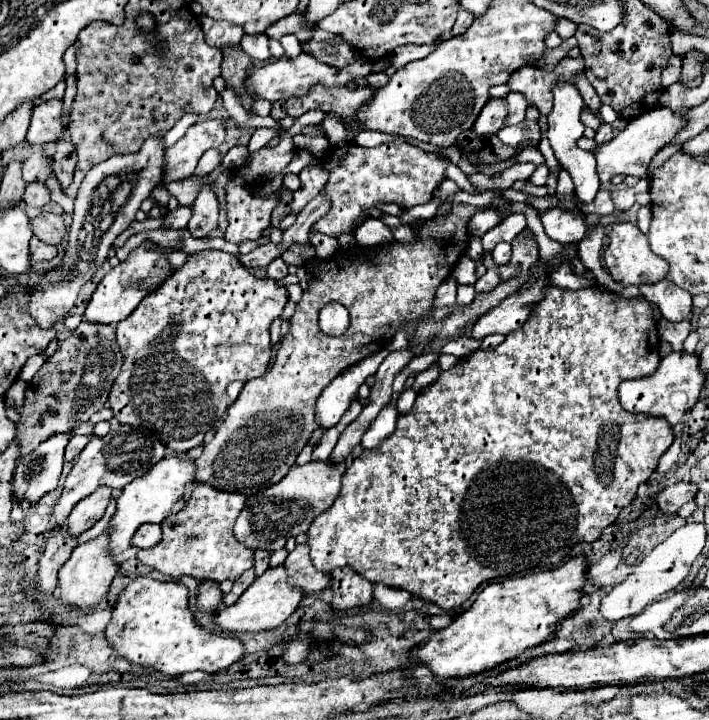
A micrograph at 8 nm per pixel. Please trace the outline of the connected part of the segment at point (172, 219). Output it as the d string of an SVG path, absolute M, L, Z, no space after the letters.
M179 206L175 212L167 214L167 218L163 222L163 228L185 228L187 222L189 222L189 216L191 216L191 208Z

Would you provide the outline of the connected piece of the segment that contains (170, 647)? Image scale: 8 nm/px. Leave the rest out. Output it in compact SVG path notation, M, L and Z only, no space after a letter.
M145 576L131 580L117 596L111 622L105 630L113 652L131 664L157 670L165 676L179 676L193 670L213 674L237 662L243 656L243 644L231 636L201 630L193 622L187 598L189 594L183 584L157 582Z

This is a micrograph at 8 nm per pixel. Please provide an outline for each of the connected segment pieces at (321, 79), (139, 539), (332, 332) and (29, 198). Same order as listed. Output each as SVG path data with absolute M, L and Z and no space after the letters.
M301 52L295 60L281 58L277 62L269 62L267 66L255 70L255 74L247 82L247 88L253 94L253 98L267 98L267 100L275 102L275 100L289 100L289 98L295 98L295 96L305 96L317 84L325 86L325 88L347 86L355 78L365 78L369 72L371 72L371 62L367 62L365 58L357 58L353 64L347 64L343 68L335 68L335 66L317 62L309 54Z
M145 524L145 526L141 526L141 528L135 532L131 544L133 544L135 548L151 548L151 546L155 546L159 540L161 540L161 526L159 526L159 524Z
M329 302L319 312L319 328L329 336L341 336L347 332L349 312L339 302Z
M33 182L33 184L27 184L23 200L33 208L41 208L41 206L49 204L49 192L43 186L43 182Z

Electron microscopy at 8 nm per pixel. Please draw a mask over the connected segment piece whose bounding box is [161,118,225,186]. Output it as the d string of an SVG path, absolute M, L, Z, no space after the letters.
M217 118L197 120L175 146L165 150L161 186L189 178L203 152L221 146L223 140L225 124L221 124Z

